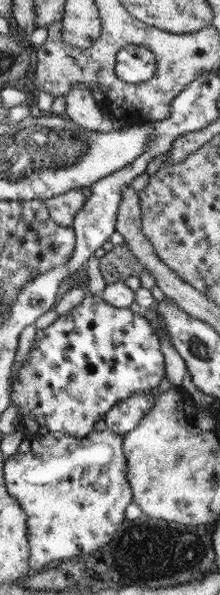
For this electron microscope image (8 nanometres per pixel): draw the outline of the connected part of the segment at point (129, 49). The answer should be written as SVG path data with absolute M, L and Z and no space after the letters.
M129 45L116 57L116 73L130 84L151 80L158 71L158 59L148 47Z

